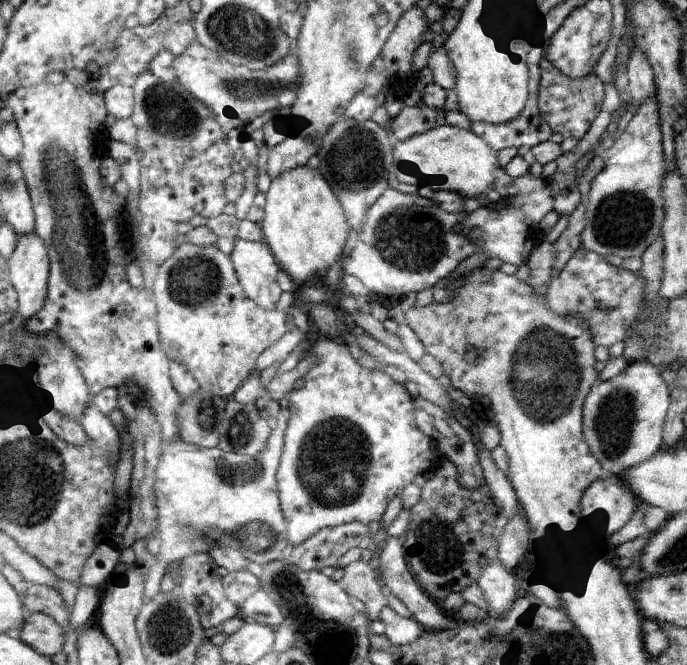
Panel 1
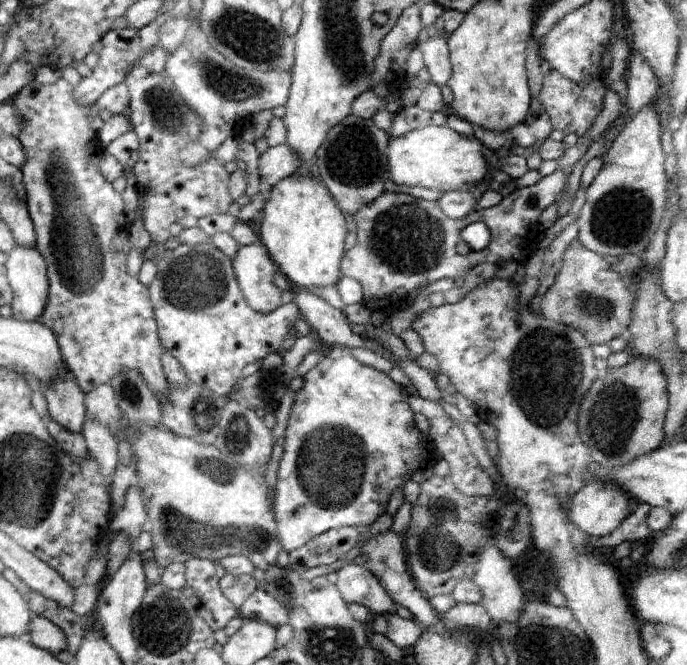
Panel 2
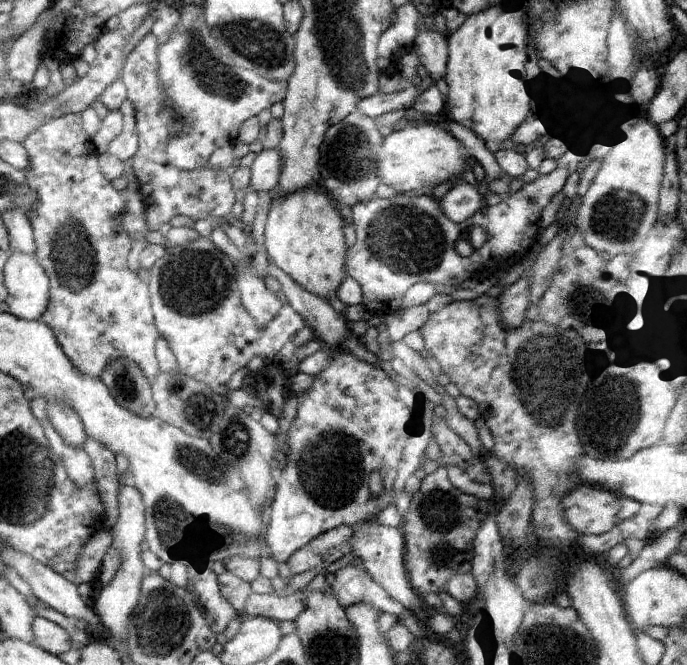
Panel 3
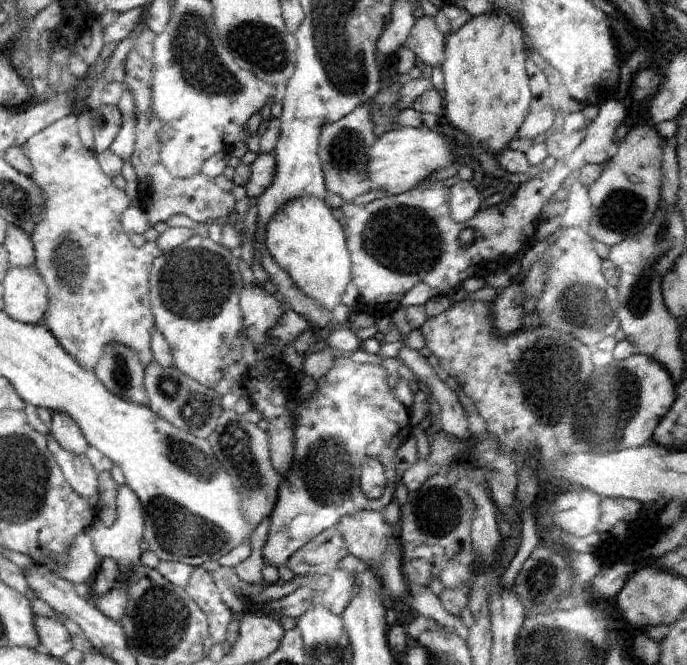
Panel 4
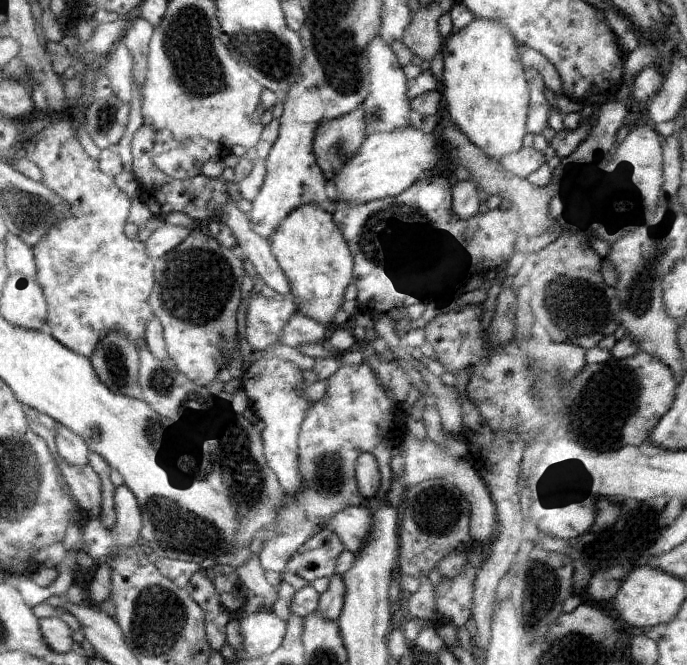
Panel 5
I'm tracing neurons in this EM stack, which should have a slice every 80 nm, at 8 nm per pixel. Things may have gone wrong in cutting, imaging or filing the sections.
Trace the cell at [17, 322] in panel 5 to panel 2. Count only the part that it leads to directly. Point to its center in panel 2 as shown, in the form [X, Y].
[27, 271]

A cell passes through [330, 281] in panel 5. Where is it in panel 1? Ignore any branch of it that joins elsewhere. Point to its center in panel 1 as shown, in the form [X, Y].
[303, 227]

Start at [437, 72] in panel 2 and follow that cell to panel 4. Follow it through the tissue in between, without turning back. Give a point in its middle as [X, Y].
[425, 40]

